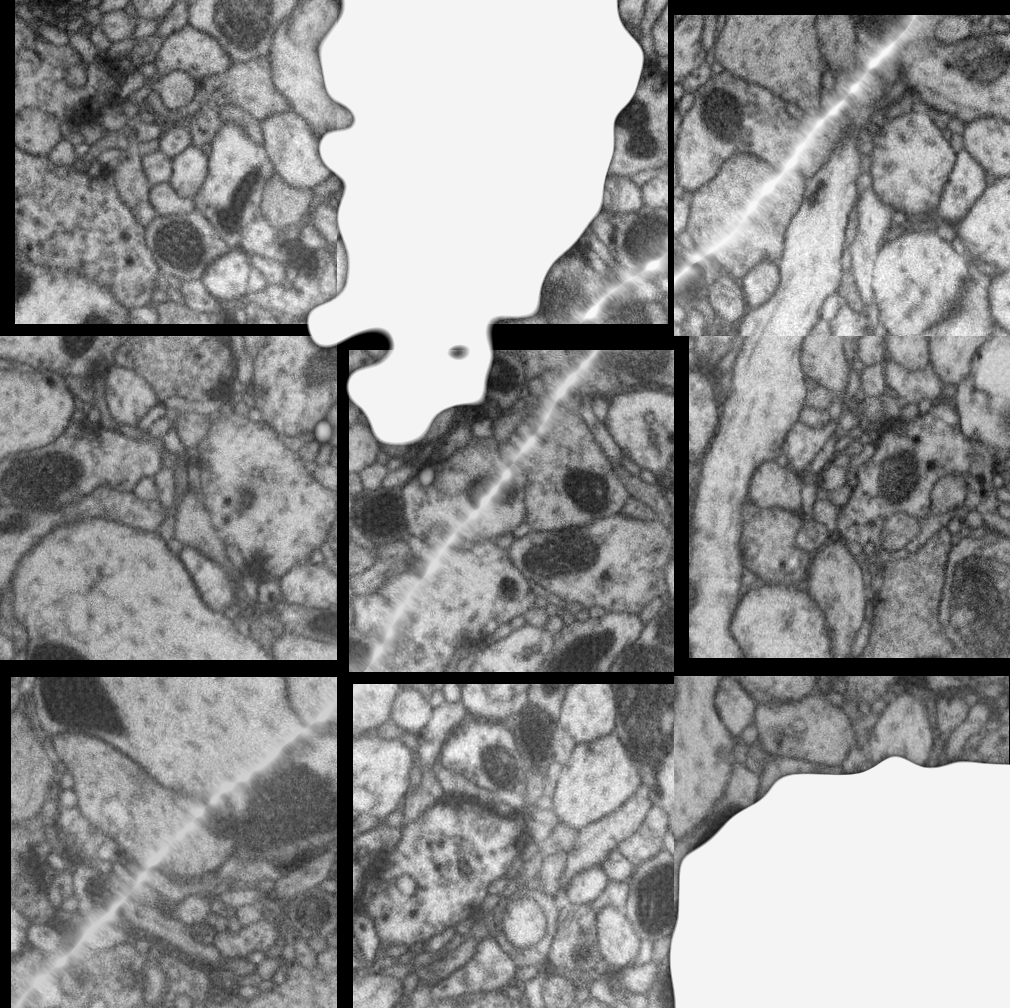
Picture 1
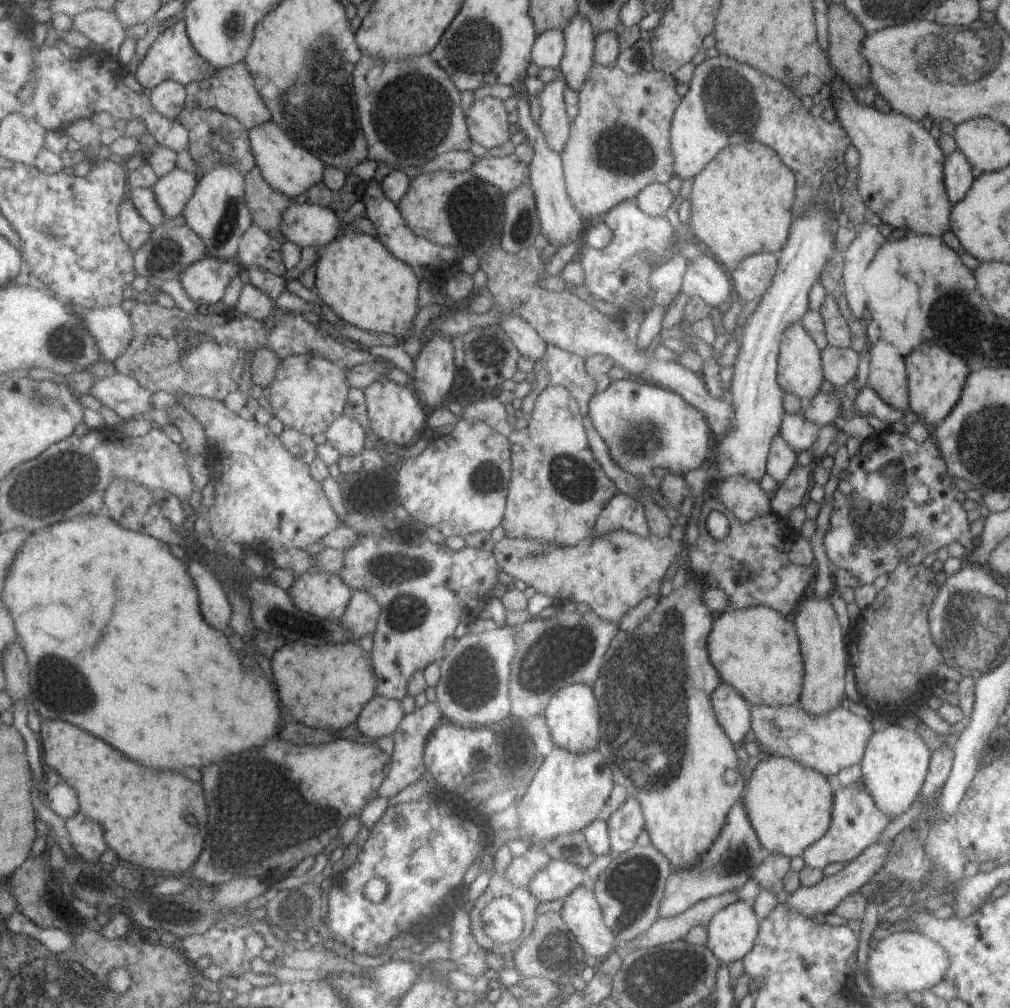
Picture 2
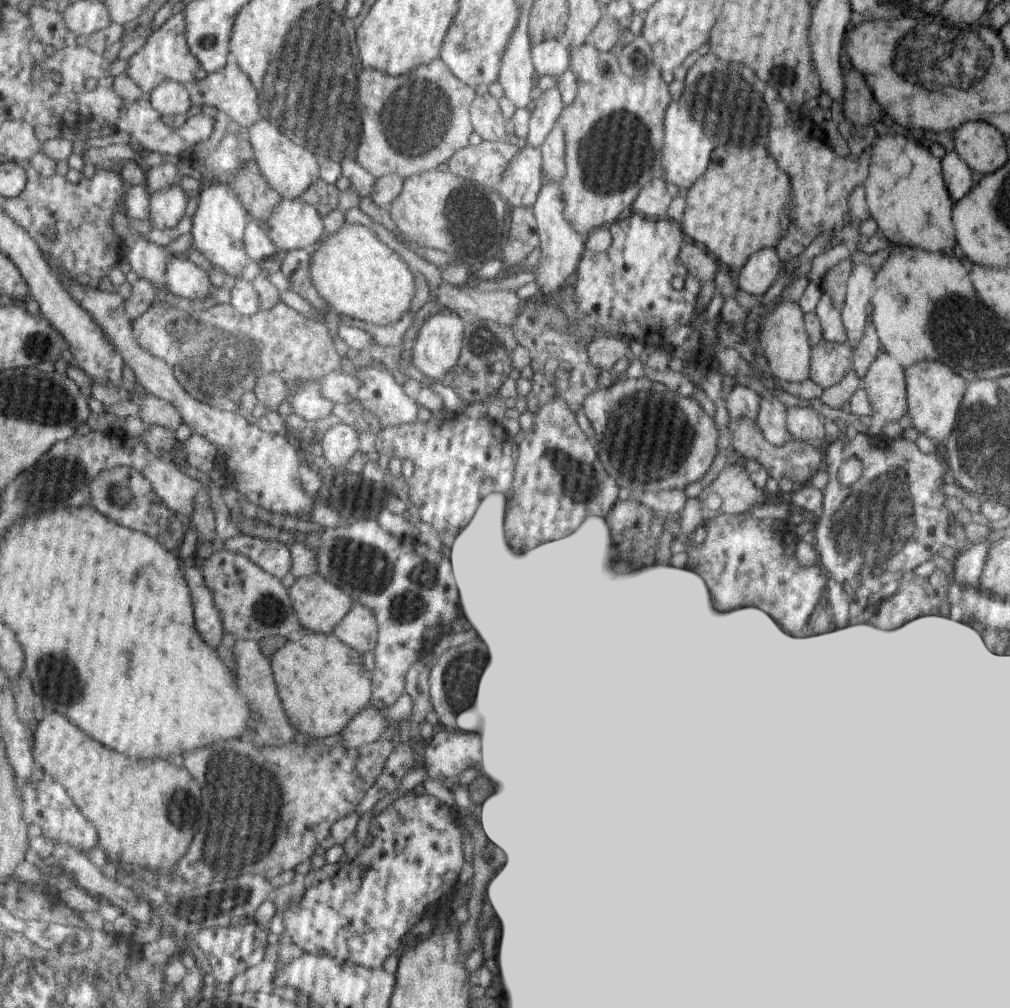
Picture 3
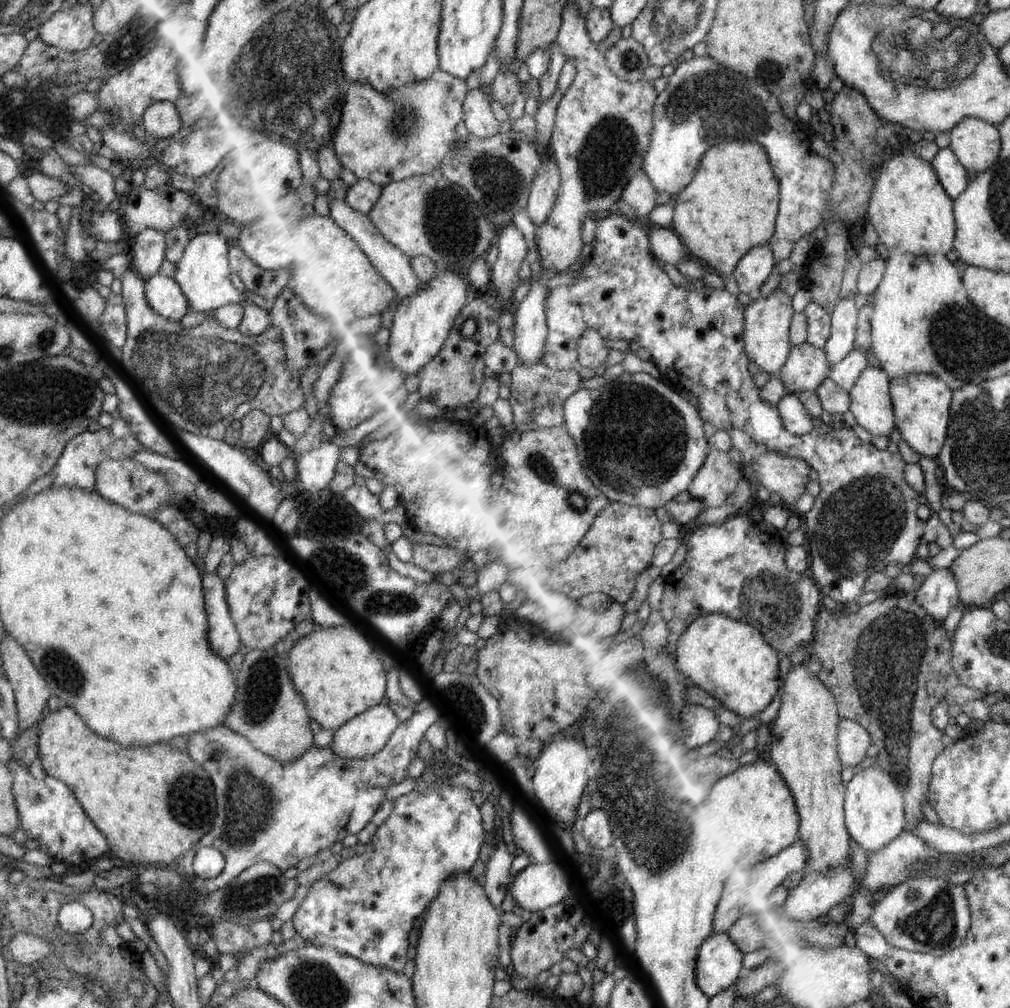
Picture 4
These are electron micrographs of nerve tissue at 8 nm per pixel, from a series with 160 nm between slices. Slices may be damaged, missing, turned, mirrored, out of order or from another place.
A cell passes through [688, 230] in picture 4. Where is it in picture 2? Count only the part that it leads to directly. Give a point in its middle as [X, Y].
[742, 203]

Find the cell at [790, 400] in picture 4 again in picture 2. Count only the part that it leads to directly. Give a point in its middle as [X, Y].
[797, 433]

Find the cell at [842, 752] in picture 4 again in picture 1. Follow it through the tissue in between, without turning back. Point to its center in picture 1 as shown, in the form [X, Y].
[812, 731]

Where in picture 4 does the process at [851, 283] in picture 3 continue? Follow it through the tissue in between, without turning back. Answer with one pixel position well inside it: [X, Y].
[841, 341]

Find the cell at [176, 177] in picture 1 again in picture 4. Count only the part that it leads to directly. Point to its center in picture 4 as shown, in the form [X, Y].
[149, 253]

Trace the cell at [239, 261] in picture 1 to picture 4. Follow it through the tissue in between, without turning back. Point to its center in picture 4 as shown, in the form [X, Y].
[165, 295]

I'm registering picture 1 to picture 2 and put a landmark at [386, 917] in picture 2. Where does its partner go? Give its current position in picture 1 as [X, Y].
[407, 922]

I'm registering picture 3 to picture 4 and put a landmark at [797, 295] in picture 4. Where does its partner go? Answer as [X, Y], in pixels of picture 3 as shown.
[805, 298]

